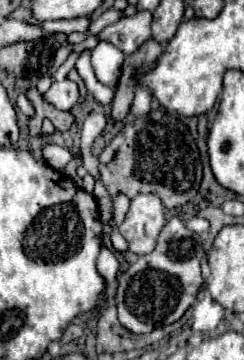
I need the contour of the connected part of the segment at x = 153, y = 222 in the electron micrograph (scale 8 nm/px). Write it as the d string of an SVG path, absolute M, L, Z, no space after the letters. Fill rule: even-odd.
M138 194L132 198L126 220L118 226L118 232L126 238L128 250L134 254L148 254L164 224L166 214L160 198L156 194Z

